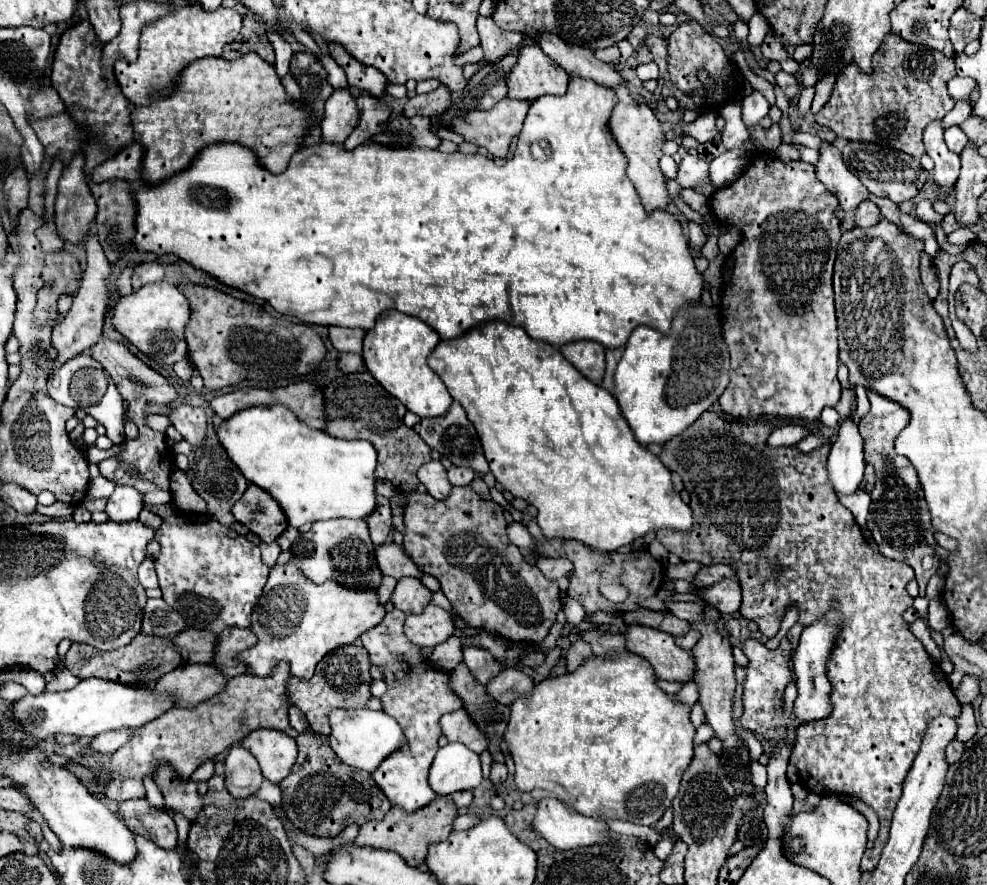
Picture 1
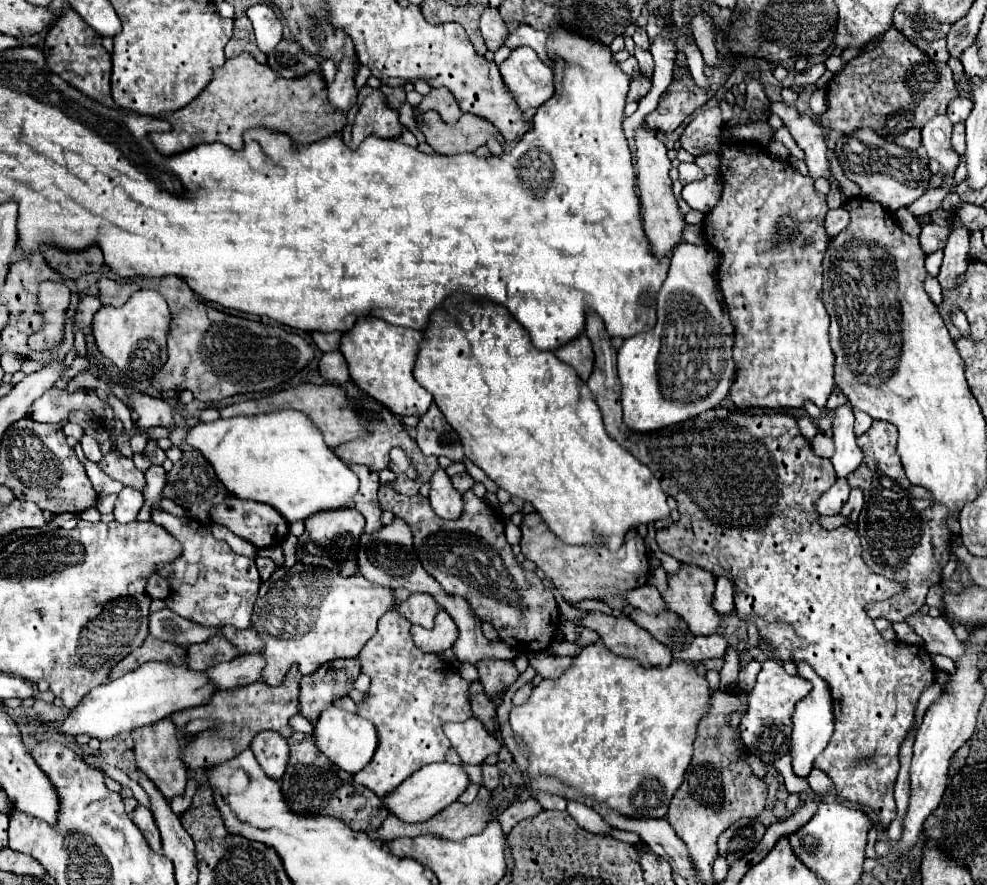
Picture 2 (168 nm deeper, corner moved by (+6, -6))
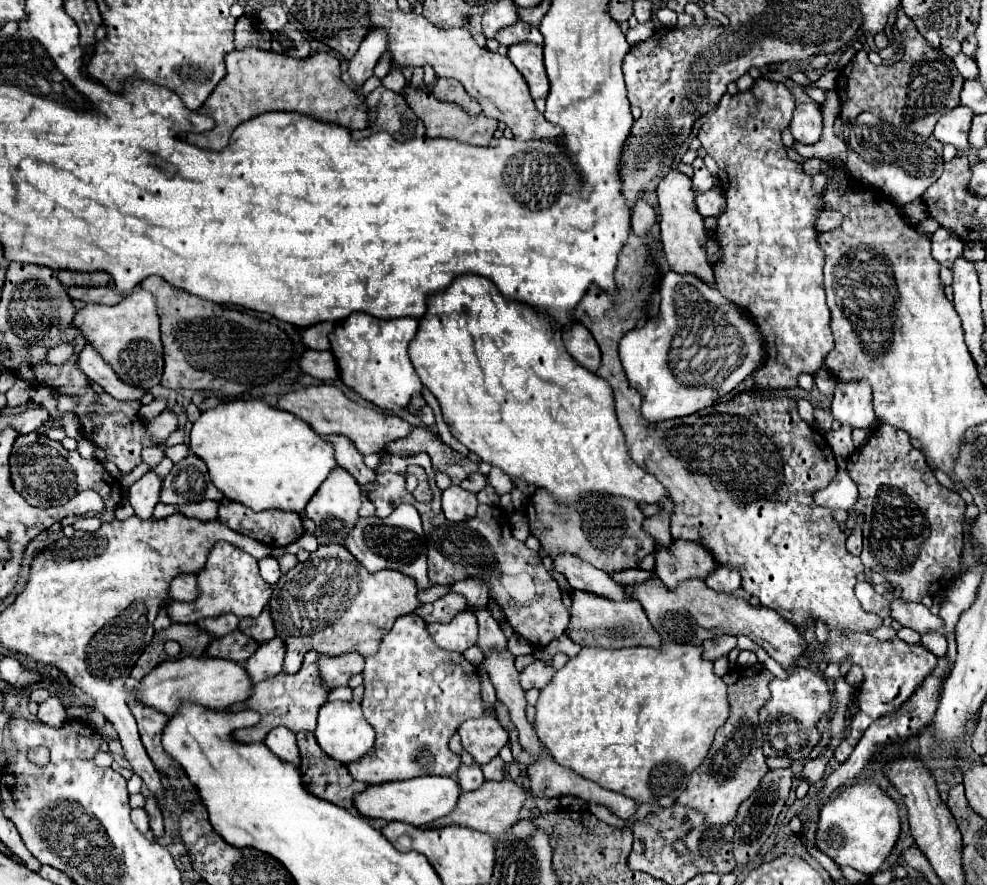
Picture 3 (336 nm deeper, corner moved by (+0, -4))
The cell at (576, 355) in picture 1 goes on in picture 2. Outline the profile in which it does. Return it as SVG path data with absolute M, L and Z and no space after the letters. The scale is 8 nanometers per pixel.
M581 334L577 340L573 340L573 342L565 344L565 346L561 346L561 348L557 348L555 356L561 362L569 364L577 372L577 376L583 382L587 382L587 378L593 372L595 354L593 354L593 346L591 346L591 342L589 342L589 338L585 334Z

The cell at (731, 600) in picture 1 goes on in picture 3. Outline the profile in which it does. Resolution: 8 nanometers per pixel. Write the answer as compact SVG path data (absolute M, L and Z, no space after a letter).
M717 566L707 578L705 584L717 592L737 594L741 588L741 574L737 570L729 570L725 566Z

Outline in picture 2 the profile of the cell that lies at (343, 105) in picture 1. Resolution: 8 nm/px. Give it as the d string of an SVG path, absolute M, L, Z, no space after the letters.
M345 60L339 64L337 76L335 80L327 86L327 94L329 94L329 104L335 106L341 112L349 112L355 102L357 102L357 90L355 90L355 82L353 82L353 62Z

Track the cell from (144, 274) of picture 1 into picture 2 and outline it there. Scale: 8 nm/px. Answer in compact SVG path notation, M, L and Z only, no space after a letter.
M105 276L99 280L99 296L109 306L123 306L135 290L137 284L133 280L111 280Z

